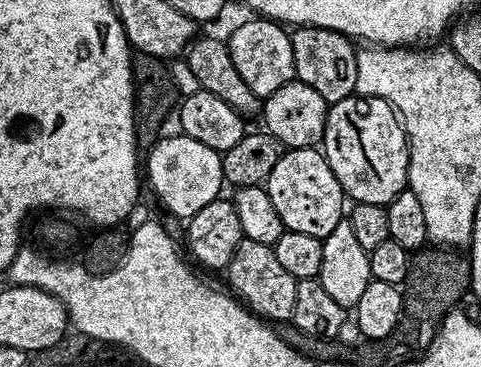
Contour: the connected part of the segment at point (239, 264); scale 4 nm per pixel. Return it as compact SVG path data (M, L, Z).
M243 239L236 247L236 255L232 255L230 264L226 266L224 276L230 280L229 288L241 298L250 312L258 314L270 323L290 321L292 307L296 307L298 281L292 275L288 275L288 270L276 260L271 246Z

